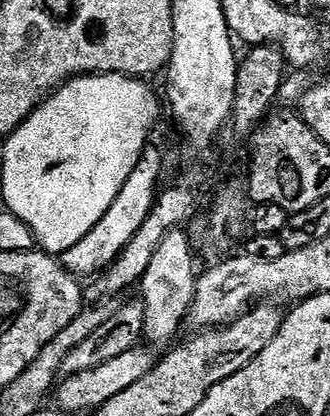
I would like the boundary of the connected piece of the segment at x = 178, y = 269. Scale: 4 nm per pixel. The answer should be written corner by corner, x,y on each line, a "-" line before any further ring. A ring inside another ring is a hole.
178,229
163,237
159,249
155,249
155,257
151,257
151,265
147,265
147,273
143,273
139,284
139,299
145,305
144,338
150,339
150,344
172,344
172,339
176,337
181,322
186,322
189,307
193,304
199,271
198,268
193,268
193,247
183,232
184,230

